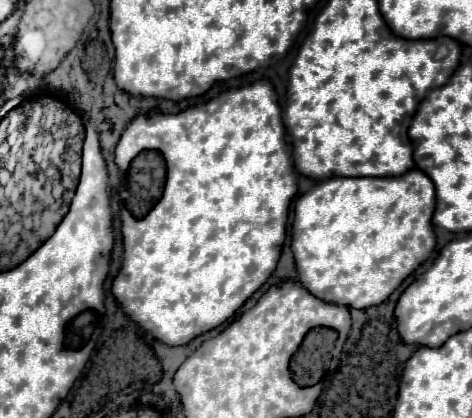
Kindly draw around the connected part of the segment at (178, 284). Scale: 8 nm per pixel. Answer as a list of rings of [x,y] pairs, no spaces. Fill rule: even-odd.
[[[257,81],[180,113],[140,113],[118,141],[116,165],[124,173],[126,187],[120,197],[128,197],[128,207],[122,215],[122,273],[112,281],[112,293],[126,315],[152,337],[168,345],[184,345],[232,317],[272,275],[280,259],[288,207],[298,185],[276,89],[270,81]]]

